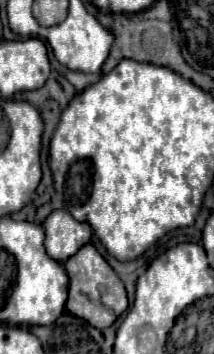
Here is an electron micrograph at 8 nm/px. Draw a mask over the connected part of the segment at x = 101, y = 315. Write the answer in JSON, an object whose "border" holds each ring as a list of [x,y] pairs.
{"border":[[[94,244],[82,246],[72,258],[66,260],[64,266],[70,276],[70,296],[66,302],[68,312],[72,312],[78,318],[88,320],[96,328],[112,326],[116,318],[128,308],[128,298],[126,298],[124,284],[120,282],[116,272],[110,268],[110,264],[94,248]]]}

